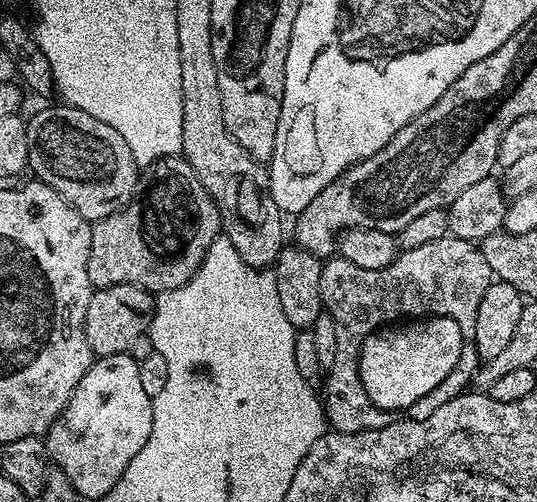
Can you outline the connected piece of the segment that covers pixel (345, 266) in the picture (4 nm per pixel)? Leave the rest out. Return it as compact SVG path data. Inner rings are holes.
M446 236L439 240L431 240L431 244L423 244L420 248L411 248L410 250L401 250L397 257L394 258L391 264L387 264L387 268L359 268L355 264L351 264L351 260L340 256L333 256L322 265L321 275L319 276L319 292L321 293L321 304L330 316L334 318L335 333L336 333L336 355L335 362L332 367L327 370L324 375L323 383L325 382L325 394L323 390L323 405L325 408L326 423L336 433L339 434L354 434L355 432L363 432L364 430L377 430L383 424L383 411L377 407L371 400L371 396L367 396L367 392L361 383L361 377L357 371L357 358L361 355L361 345L365 342L368 334L374 333L386 324L396 323L398 320L421 320L426 316L434 318L450 318L455 320L455 324L459 324L459 328L466 332L471 332L475 328L475 315L479 312L479 300L483 300L483 292L487 292L487 288L494 281L493 273L491 272L491 264L487 264L487 260L483 260L483 252L477 242L468 242L465 239Z

